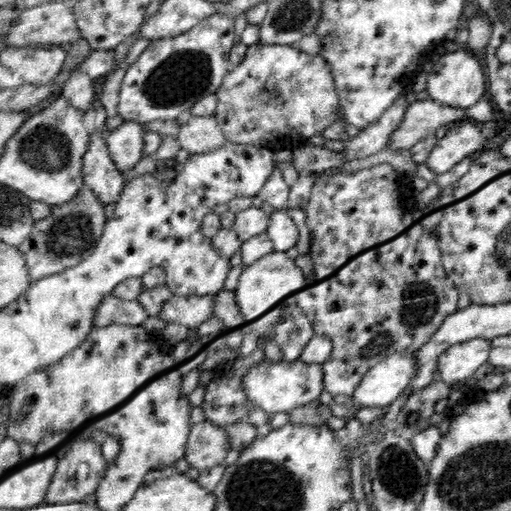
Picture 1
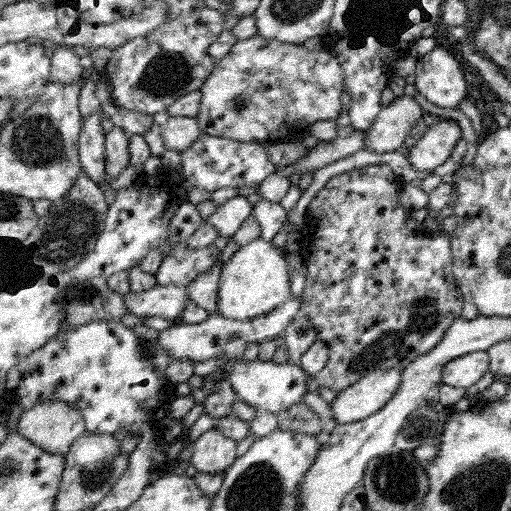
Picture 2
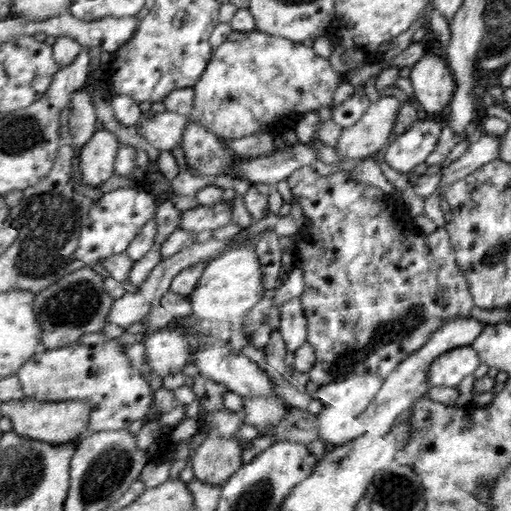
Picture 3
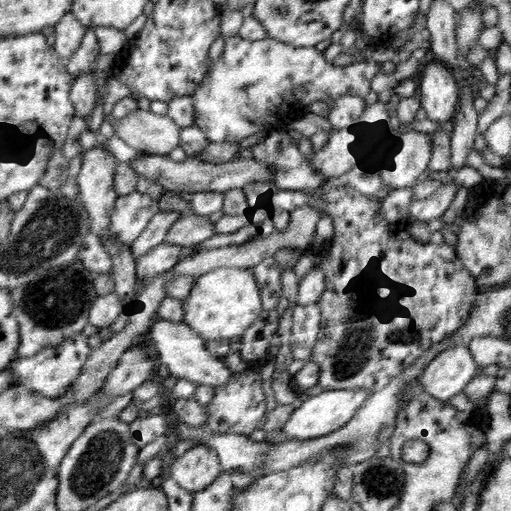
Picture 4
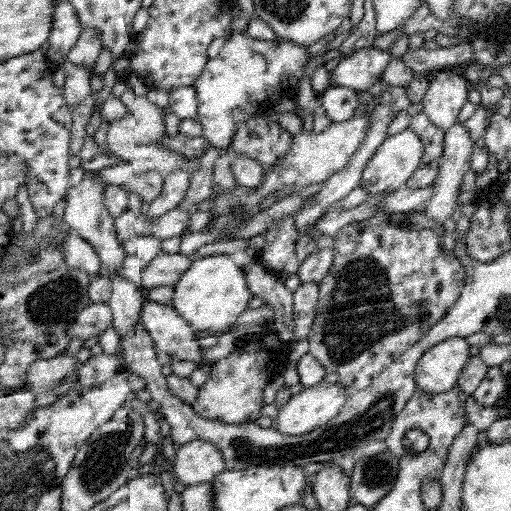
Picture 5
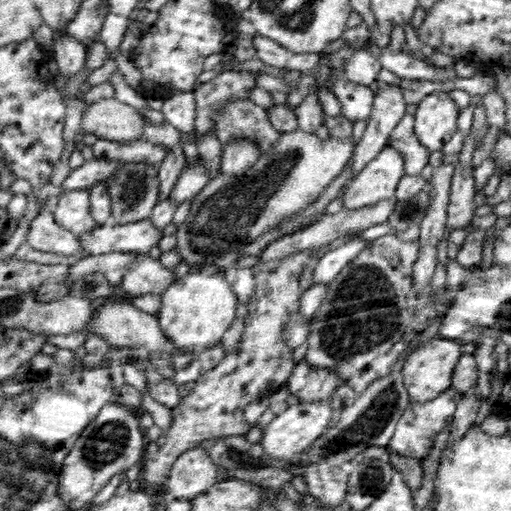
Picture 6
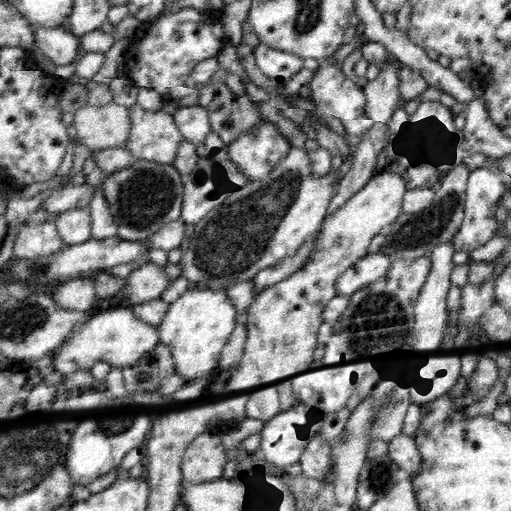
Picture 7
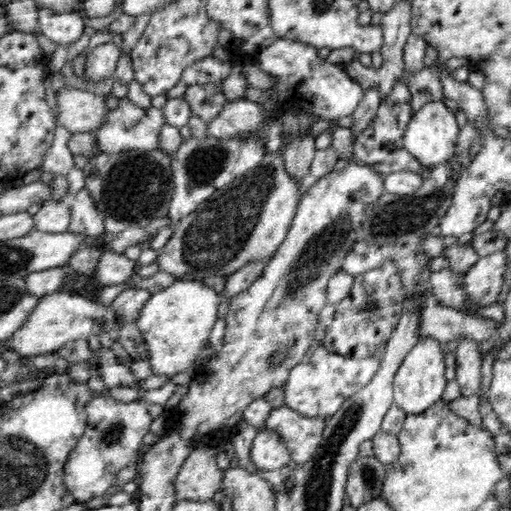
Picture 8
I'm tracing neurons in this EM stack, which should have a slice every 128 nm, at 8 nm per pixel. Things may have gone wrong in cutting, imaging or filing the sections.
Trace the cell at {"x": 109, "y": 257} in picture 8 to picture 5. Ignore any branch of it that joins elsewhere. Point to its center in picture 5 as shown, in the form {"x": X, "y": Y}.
{"x": 168, "y": 268}

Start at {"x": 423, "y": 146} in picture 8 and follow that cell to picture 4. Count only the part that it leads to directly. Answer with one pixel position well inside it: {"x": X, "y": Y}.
{"x": 439, "y": 93}

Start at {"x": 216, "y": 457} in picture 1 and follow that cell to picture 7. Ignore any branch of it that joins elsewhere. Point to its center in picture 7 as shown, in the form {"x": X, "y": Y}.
{"x": 204, "y": 460}

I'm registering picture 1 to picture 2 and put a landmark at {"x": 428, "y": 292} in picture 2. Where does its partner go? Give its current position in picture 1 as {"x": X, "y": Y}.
{"x": 424, "y": 282}

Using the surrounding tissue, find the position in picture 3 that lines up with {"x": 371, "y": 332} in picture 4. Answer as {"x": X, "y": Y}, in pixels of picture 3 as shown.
{"x": 363, "y": 321}

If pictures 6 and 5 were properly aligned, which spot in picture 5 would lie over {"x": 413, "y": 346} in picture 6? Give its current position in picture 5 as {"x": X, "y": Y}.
{"x": 415, "y": 341}

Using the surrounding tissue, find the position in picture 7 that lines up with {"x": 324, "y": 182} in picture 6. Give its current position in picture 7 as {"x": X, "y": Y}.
{"x": 330, "y": 201}

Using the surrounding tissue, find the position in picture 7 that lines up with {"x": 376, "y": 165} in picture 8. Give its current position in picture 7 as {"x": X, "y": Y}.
{"x": 387, "y": 185}

